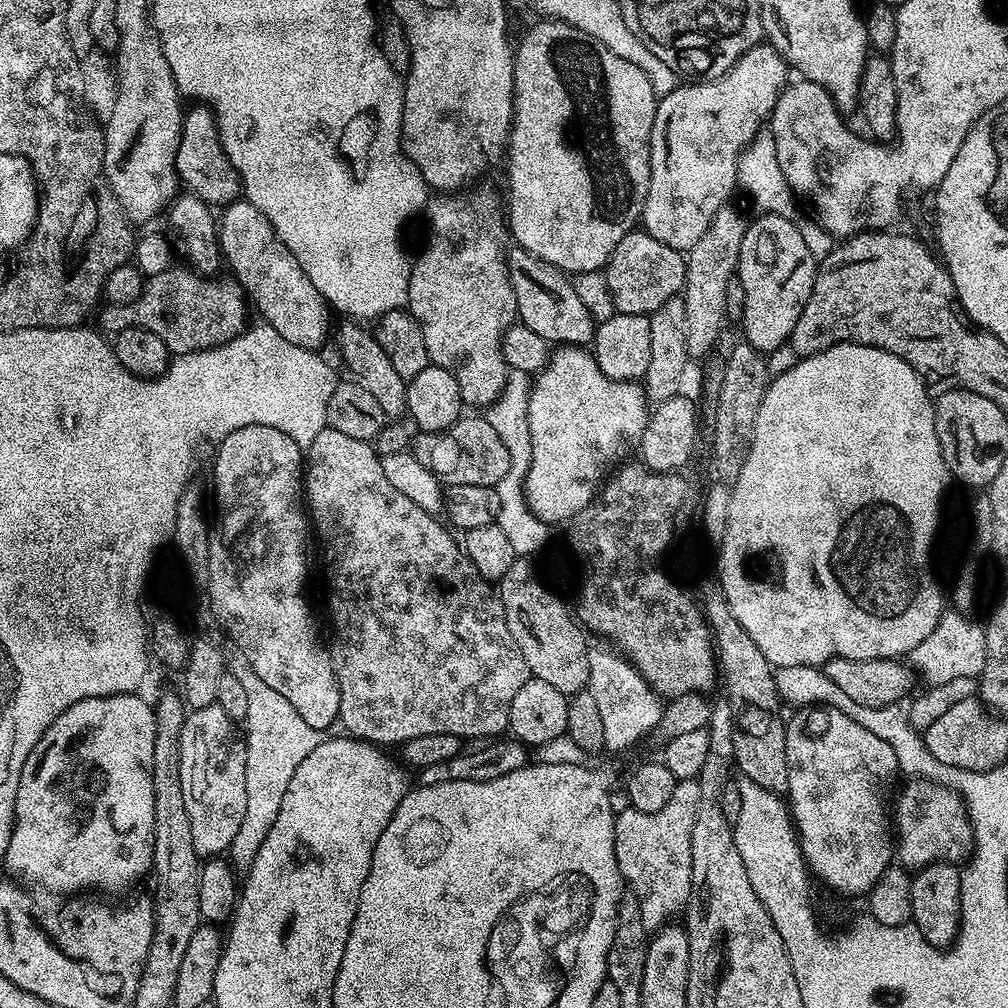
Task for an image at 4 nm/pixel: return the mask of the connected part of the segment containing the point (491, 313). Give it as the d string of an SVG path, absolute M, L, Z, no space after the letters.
M436 194L429 199L422 209L424 216L424 245L420 248L420 253L415 253L412 262L412 273L410 274L410 286L408 287L407 311L412 313L418 326L422 326L422 338L426 338L426 350L428 359L435 367L442 370L450 370L454 374L454 382L458 382L461 401L465 405L473 404L473 409L484 410L489 404L493 404L500 393L504 391L504 386L508 382L509 366L504 361L502 354L502 342L506 330L517 323L516 299L514 298L514 286L510 286L510 274L508 273L508 258L504 240L500 237L502 232L502 204L492 196L464 196L468 194Z

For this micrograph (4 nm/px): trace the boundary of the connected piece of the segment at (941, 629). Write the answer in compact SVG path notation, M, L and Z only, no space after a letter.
M945 610L938 626L910 653L910 664L915 675L925 680L925 685L950 682L954 678L976 678L986 662L986 638L984 624L975 624L960 612Z

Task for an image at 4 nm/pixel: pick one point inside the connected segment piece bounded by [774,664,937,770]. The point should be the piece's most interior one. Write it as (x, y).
(807, 685)

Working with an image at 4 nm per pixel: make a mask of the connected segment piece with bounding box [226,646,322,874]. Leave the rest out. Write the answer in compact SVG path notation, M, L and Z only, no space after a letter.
M234 646L227 649L226 668L237 676L247 693L247 713L242 721L246 746L246 814L242 818L242 826L238 826L238 834L234 834L234 842L227 850L233 869L244 874L254 858L258 858L258 846L266 842L266 834L270 834L270 826L274 826L274 818L278 818L282 794L286 794L286 786L290 786L294 770L298 770L298 766L302 766L302 758L306 758L306 754L320 744L322 732L321 729L306 726L302 714L298 714L298 710L294 710L294 706L290 706L278 690L266 686L266 682L254 674L242 650Z

